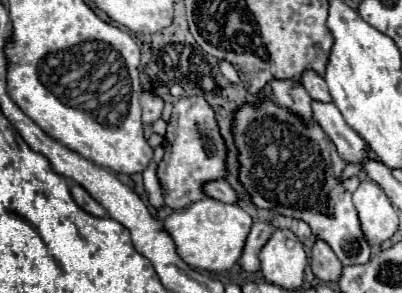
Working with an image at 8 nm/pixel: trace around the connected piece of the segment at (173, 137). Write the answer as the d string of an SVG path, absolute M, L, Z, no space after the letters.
M202 96L180 98L174 104L166 138L168 138L168 146L166 146L164 158L158 166L158 180L162 186L164 204L170 206L172 210L180 210L180 208L204 198L204 192L202 192L204 182L224 178L226 148L224 148L224 140L218 132L214 112Z

